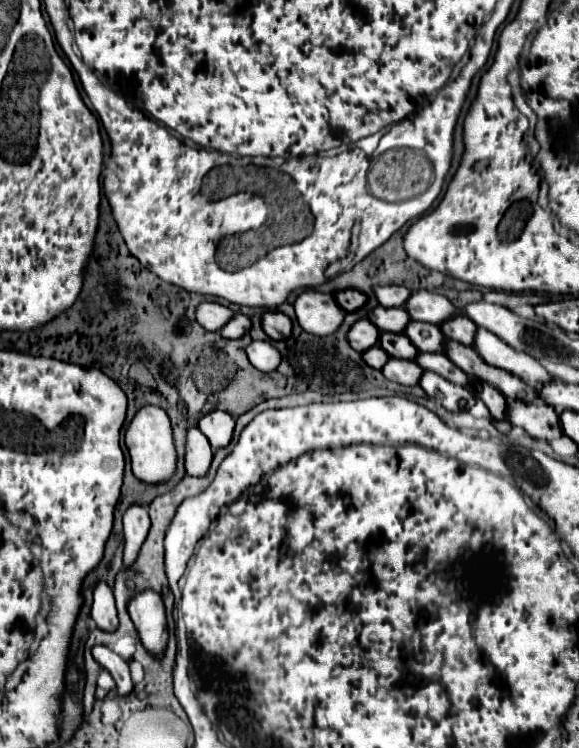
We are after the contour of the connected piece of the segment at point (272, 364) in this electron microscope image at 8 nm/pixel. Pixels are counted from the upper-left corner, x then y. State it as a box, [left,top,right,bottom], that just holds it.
[247,340,281,372]

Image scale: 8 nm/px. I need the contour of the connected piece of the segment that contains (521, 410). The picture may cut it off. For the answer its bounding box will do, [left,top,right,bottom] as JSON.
[507,402,563,440]

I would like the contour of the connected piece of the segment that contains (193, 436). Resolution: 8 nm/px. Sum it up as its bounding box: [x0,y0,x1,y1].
[185,426,213,476]

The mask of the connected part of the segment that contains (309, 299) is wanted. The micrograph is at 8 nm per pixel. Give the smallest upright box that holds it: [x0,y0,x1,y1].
[293,290,345,336]

